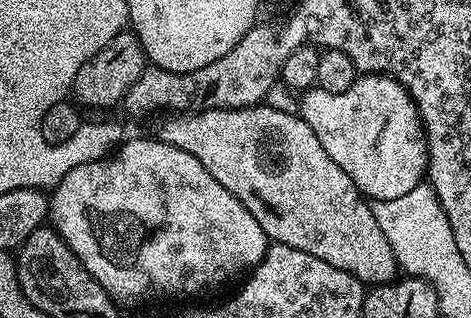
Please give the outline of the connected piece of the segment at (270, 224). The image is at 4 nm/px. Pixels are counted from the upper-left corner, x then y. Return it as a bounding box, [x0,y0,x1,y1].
[156,104,399,284]

